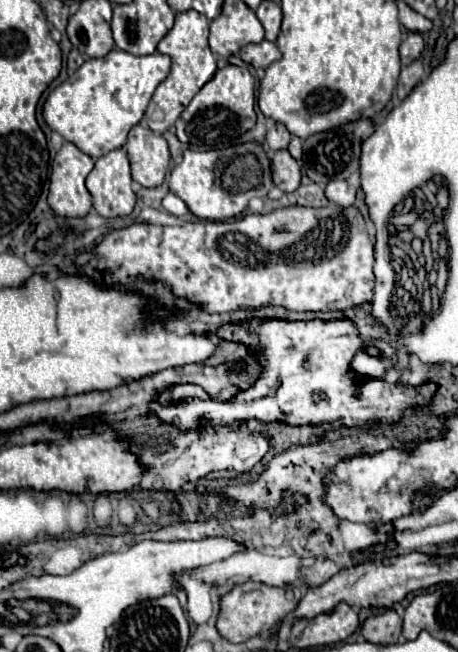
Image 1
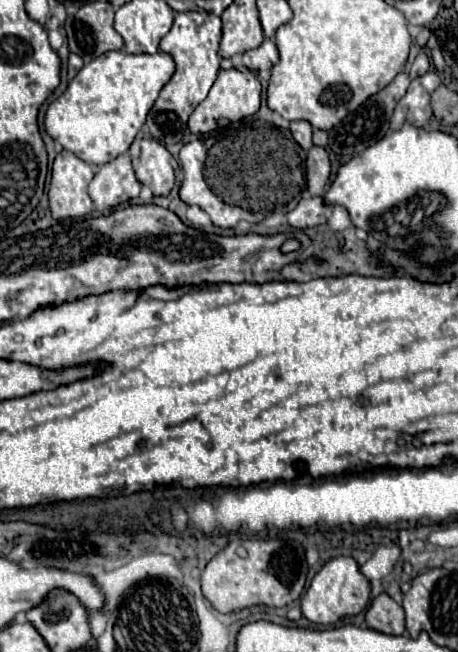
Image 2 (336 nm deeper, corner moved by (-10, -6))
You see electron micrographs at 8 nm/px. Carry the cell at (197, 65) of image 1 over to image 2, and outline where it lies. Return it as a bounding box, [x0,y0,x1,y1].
[147,13,221,143]

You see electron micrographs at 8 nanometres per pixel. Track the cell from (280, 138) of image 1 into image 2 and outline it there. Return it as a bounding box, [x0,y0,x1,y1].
[289,121,313,149]

